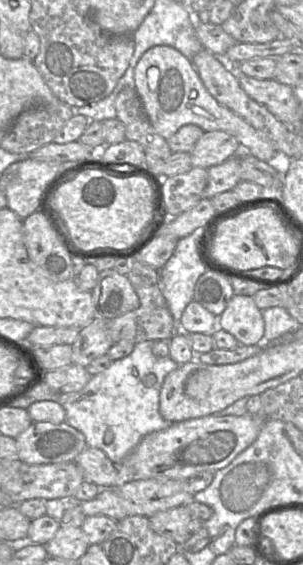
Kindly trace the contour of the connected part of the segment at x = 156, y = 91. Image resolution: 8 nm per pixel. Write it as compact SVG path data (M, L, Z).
M155 46L140 58L134 70L135 90L140 97L155 131L170 138L186 124L194 124L210 132L225 131L234 136L248 154L268 162L279 152L269 139L243 118L220 104L206 89L192 61L170 46Z

